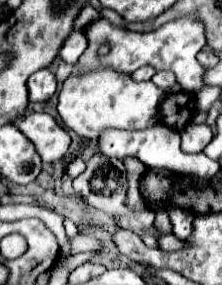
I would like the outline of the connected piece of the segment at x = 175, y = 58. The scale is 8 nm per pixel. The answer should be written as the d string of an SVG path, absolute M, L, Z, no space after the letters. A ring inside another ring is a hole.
M180 17L176 21L168 21L166 25L150 33L136 33L136 31L120 29L120 27L114 27L108 19L100 19L86 29L86 35L88 35L90 45L80 57L74 73L84 73L88 69L96 69L98 65L110 65L118 69L120 73L132 73L142 65L152 65L158 71L162 69L172 71L176 79L180 81L184 93L198 93L200 89L206 87L204 83L206 69L196 61L196 55L206 45L206 39L202 33L202 23L196 21L194 17ZM102 45L110 47L110 53L106 57L96 55L96 49Z

